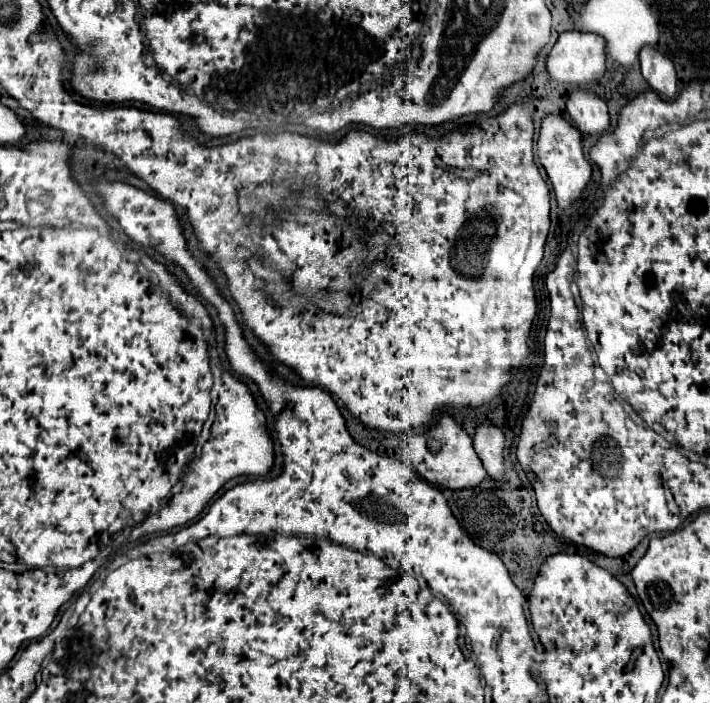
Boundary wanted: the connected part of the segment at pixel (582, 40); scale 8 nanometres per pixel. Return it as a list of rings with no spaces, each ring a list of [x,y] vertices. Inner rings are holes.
[[[565,31],[559,35],[557,43],[553,45],[547,57],[547,71],[549,75],[563,85],[579,85],[584,87],[591,81],[599,81],[605,73],[605,39],[595,33],[581,33],[581,31]]]

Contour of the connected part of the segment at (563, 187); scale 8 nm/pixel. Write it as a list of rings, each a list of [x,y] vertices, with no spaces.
[[[549,113],[541,119],[541,131],[539,131],[539,139],[537,139],[537,155],[541,165],[547,171],[547,177],[553,183],[553,191],[557,197],[557,203],[561,209],[569,207],[571,203],[575,203],[581,197],[583,187],[587,185],[587,181],[591,179],[591,165],[583,155],[583,147],[581,147],[581,133],[579,129],[575,129],[573,123],[569,123],[567,119],[563,119],[557,113]]]

